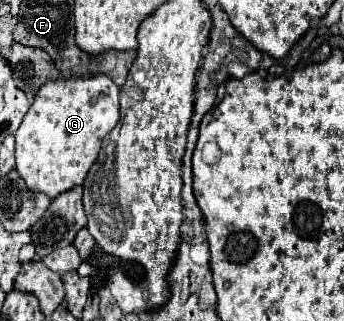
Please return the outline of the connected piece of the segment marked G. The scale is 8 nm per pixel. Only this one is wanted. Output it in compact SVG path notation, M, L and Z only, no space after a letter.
M90 76L80 80L50 80L40 88L34 104L16 130L16 170L32 192L56 198L62 192L80 186L96 162L102 138L118 124L120 88L108 76Z

